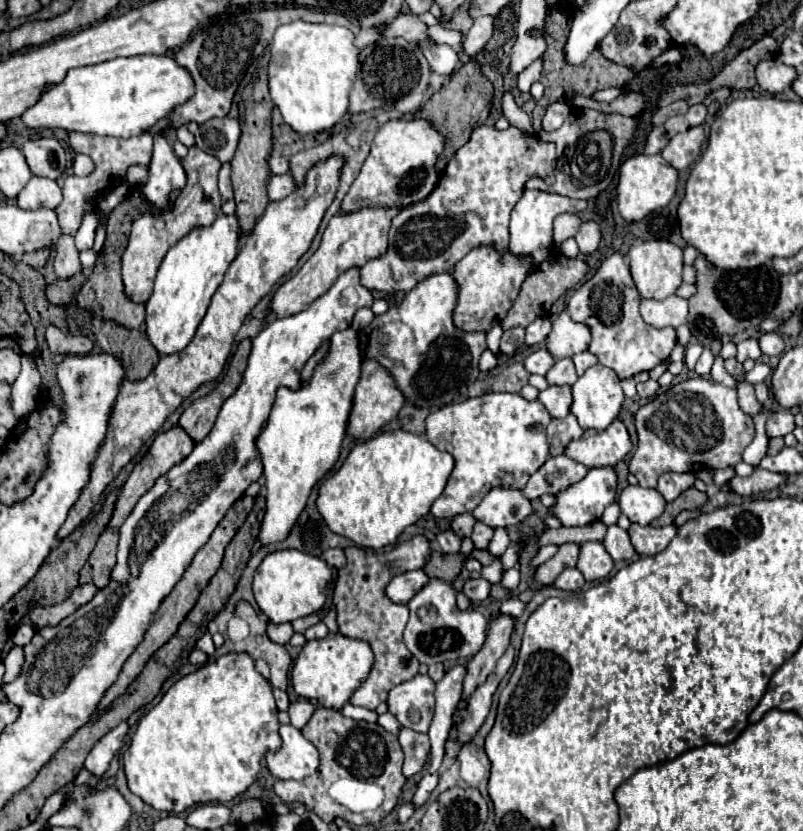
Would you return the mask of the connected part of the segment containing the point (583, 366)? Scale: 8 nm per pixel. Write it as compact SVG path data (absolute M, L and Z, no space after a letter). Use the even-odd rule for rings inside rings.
M583 352L583 354L575 354L573 356L573 362L575 362L575 368L577 368L577 374L583 376L583 372L591 366L597 364L597 358L591 354L591 352Z

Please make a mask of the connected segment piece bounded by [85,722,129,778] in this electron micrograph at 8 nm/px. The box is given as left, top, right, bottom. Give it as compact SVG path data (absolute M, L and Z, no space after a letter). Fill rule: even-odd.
M121 722L117 728L113 728L109 734L105 734L105 736L93 746L93 750L89 752L89 756L85 758L85 768L87 768L93 776L101 778L101 776L109 770L109 764L111 764L115 752L121 748L127 730L129 730L127 722Z

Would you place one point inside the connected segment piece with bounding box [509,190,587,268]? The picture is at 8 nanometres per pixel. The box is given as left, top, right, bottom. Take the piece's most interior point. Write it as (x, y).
(531, 227)

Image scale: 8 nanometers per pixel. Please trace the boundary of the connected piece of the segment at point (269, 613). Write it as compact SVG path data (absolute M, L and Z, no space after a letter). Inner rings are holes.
M279 550L261 562L253 580L253 594L261 612L275 624L293 622L297 618L315 614L327 600L331 568L317 556L299 550Z

